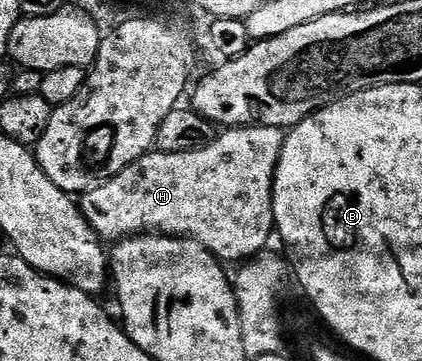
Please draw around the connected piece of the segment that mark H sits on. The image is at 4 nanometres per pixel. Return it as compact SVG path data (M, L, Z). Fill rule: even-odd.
M236 126L223 129L215 137L212 144L192 152L172 152L169 154L163 150L155 149L151 153L140 156L140 160L128 164L128 168L124 168L124 172L112 176L112 180L108 180L103 186L92 188L87 194L81 195L82 215L86 217L88 224L98 234L98 237L110 244L117 244L124 238L141 236L147 232L157 232L162 236L177 236L196 240L204 249L212 252L215 258L223 264L231 264L230 262L241 264L249 259L257 258L259 254L269 247L266 245L270 242L270 234L272 238L276 230L274 224L274 173L278 167L280 152L286 143L286 136L287 131L280 126Z

